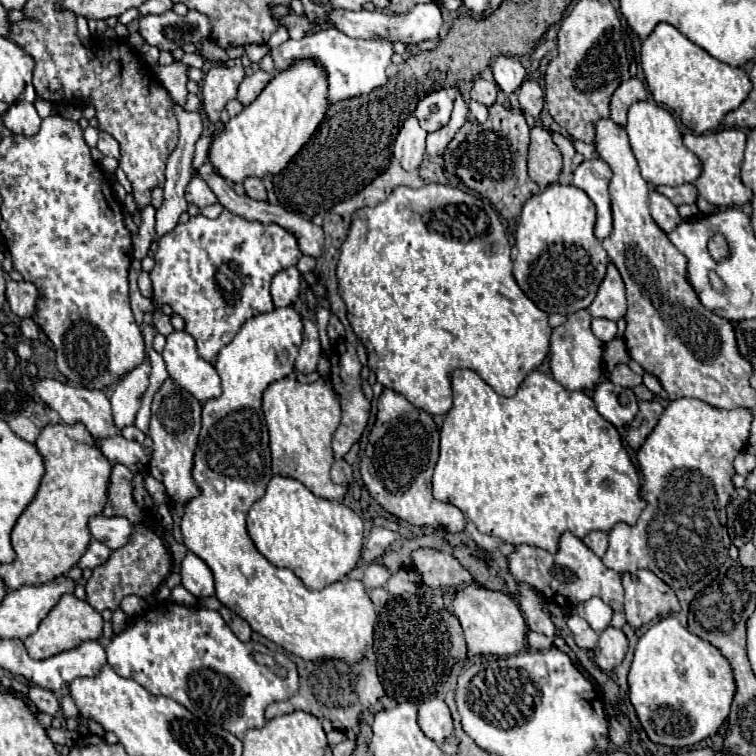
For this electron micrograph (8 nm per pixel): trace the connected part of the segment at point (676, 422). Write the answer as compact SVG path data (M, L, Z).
M678 398L670 402L652 434L636 452L638 468L644 478L640 496L646 500L646 508L634 526L620 522L610 530L610 546L602 556L604 566L620 574L646 568L672 588L688 588L702 580L708 572L722 566L728 558L730 546L726 532L726 504L734 490L730 482L730 476L734 474L732 462L736 454L746 448L750 422L750 410L720 410L696 398Z

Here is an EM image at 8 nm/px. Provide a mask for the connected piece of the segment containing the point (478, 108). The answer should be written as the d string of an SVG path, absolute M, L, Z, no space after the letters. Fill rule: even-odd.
M470 100L470 102L468 102L468 108L470 108L470 116L472 116L474 120L478 120L478 122L484 122L484 120L486 120L486 116L488 116L488 108L486 108L486 106L482 106L482 104L476 102L476 100Z

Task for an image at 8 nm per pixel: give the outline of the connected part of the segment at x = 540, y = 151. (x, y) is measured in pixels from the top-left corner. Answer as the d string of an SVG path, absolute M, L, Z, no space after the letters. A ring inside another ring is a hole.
M542 126L530 128L530 146L528 146L528 176L540 186L546 188L554 184L562 170L560 150L552 144L548 130Z

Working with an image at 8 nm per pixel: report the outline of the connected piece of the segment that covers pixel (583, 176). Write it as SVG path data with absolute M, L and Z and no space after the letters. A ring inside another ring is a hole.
M584 160L580 166L576 166L572 174L572 184L588 194L588 198L596 206L596 228L594 236L598 240L604 240L612 232L612 210L610 210L610 196L608 196L608 178L610 170L606 162Z

